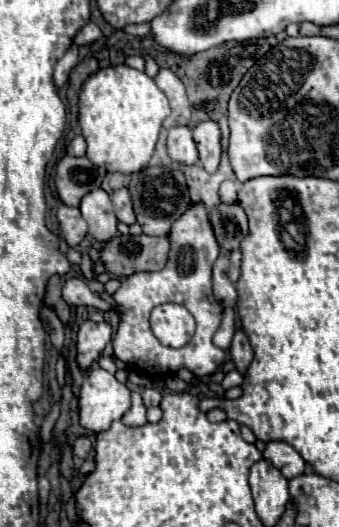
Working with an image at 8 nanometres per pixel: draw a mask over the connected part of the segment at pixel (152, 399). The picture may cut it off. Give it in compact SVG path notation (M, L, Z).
M144 389L142 391L142 399L144 399L146 407L156 407L162 401L162 393L158 389Z

